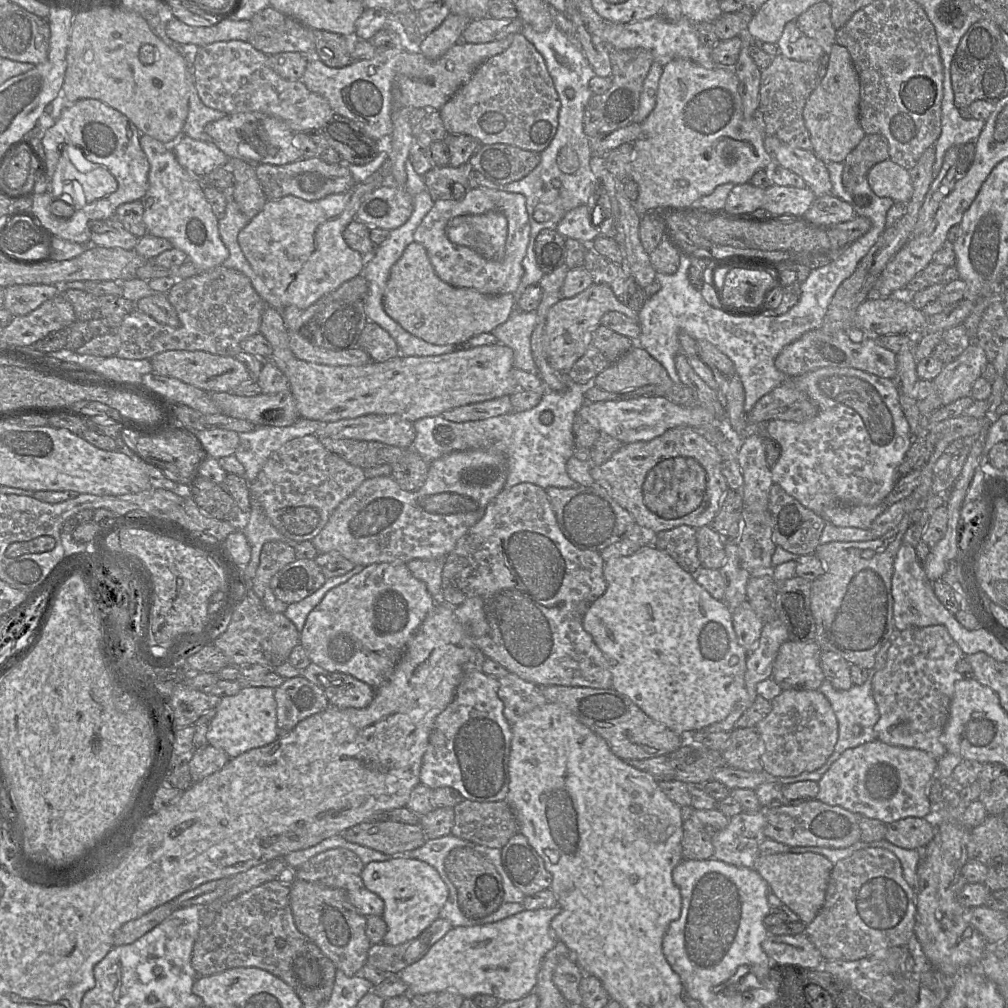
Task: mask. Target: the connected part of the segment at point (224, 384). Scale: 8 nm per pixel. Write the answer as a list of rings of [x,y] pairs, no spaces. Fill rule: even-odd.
[[[172,350],[154,355],[150,359],[152,372],[161,376],[176,378],[206,392],[231,391],[242,382],[250,381],[250,374],[244,364],[231,356],[221,356],[205,351]]]

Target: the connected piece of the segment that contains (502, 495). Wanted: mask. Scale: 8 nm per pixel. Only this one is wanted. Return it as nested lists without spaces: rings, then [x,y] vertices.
[[[522,483],[511,488],[504,488],[486,507],[483,517],[473,525],[458,541],[455,548],[445,557],[442,570],[440,601],[458,606],[466,599],[479,596],[484,600],[489,632],[477,639],[478,649],[489,659],[501,664],[510,673],[516,674],[525,681],[538,685],[580,686],[590,688],[612,687],[612,674],[602,651],[598,648],[591,635],[585,631],[582,622],[590,605],[603,595],[607,589],[604,578],[605,562],[600,552],[584,550],[575,546],[561,531],[555,511],[544,489],[531,484]]]

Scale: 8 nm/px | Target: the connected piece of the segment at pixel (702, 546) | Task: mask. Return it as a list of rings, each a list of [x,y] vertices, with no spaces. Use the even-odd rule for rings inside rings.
[[[711,526],[698,528],[696,540],[701,567],[719,570],[725,561],[726,540]]]

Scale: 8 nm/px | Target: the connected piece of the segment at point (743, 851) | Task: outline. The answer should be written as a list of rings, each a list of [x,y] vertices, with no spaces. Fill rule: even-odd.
[[[762,810],[757,812],[741,812],[730,818],[728,825],[716,832],[712,837],[714,856],[725,863],[756,869],[756,862],[760,856],[759,846],[767,837],[764,834],[767,821]]]

